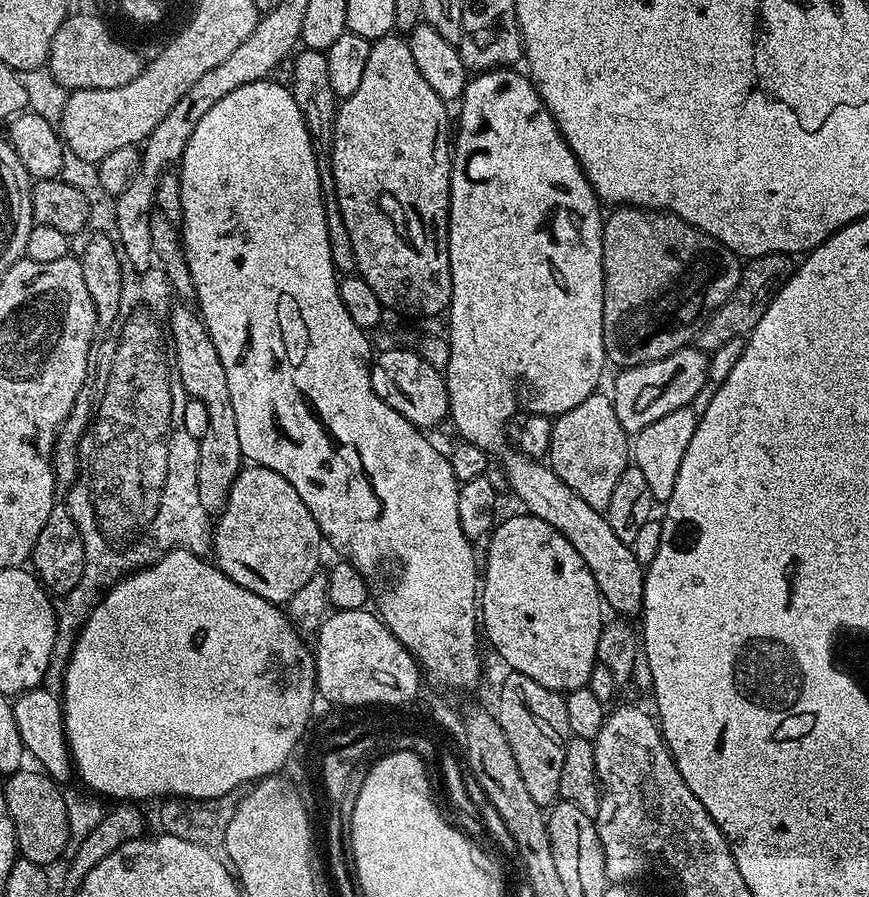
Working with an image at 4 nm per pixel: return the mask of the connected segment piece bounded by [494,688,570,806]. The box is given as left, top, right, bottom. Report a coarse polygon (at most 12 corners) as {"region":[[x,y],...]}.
{"region":[[498,688],[494,715],[534,802],[557,803],[570,734]]}

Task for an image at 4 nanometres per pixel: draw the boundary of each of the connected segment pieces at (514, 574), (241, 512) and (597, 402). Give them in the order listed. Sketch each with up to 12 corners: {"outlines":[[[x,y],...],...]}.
{"outlines":[[[501,519],[482,632],[567,694],[598,663],[602,597],[550,522]],[[241,467],[214,520],[221,572],[284,606],[321,571],[314,514]],[[611,395],[553,419],[546,460],[607,513],[630,464]]]}

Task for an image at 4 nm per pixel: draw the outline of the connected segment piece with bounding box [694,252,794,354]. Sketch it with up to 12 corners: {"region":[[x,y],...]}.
{"region":[[787,252],[751,257],[738,286],[700,328],[711,354],[758,326],[792,277]]}

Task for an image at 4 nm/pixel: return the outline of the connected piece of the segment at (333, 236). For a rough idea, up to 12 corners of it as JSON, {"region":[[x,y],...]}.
{"region":[[295,53],[291,90],[320,167],[337,273],[355,273],[332,177],[338,98],[325,53]]}

